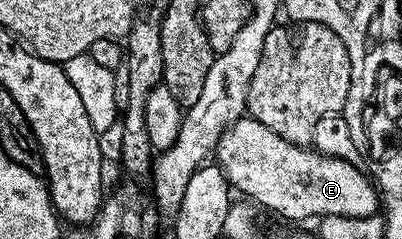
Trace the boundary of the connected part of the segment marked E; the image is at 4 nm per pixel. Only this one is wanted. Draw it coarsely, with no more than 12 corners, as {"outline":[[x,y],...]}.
{"outline":[[241,118],[213,159],[283,219],[365,218],[381,207],[354,162]]}

